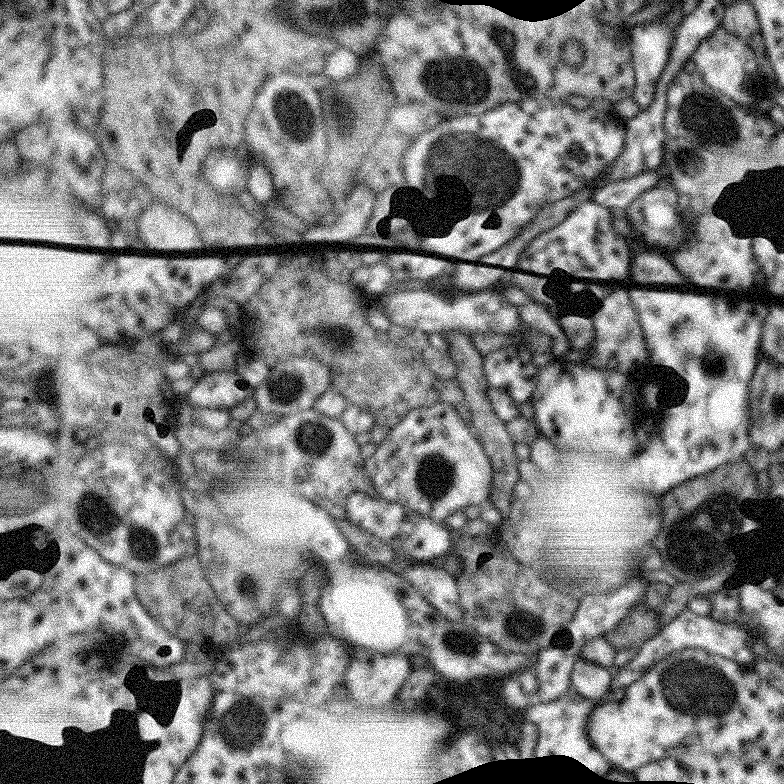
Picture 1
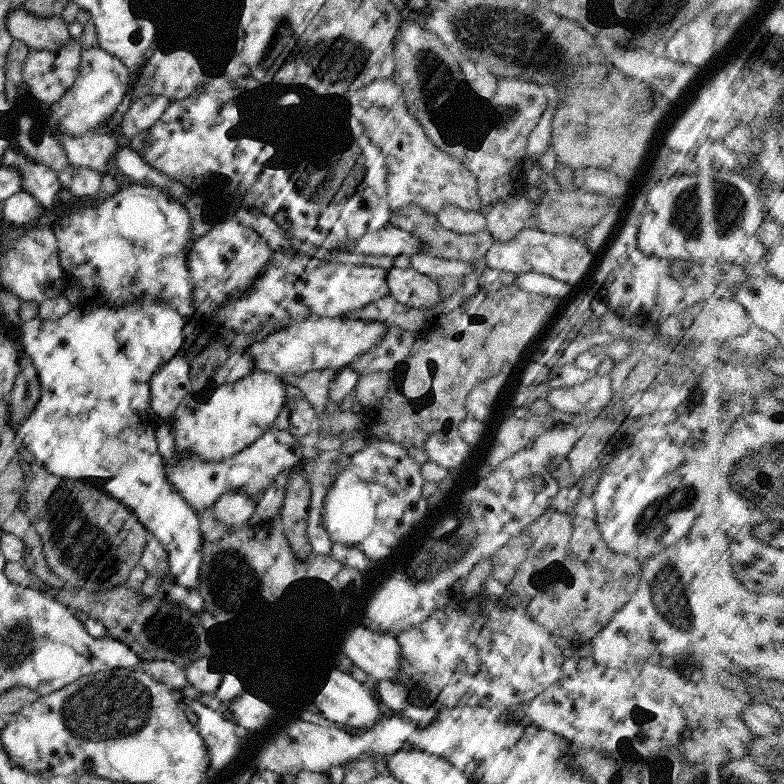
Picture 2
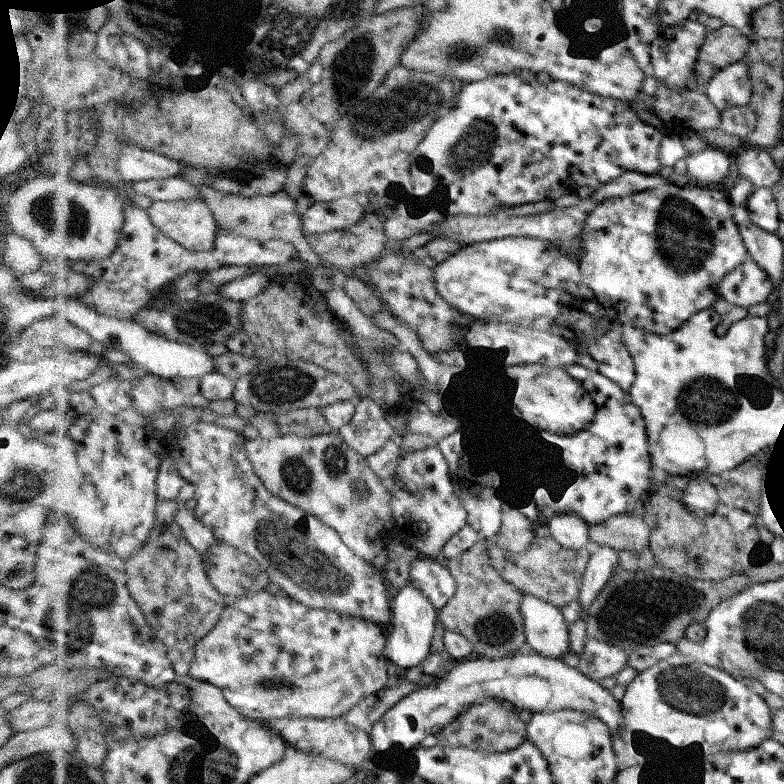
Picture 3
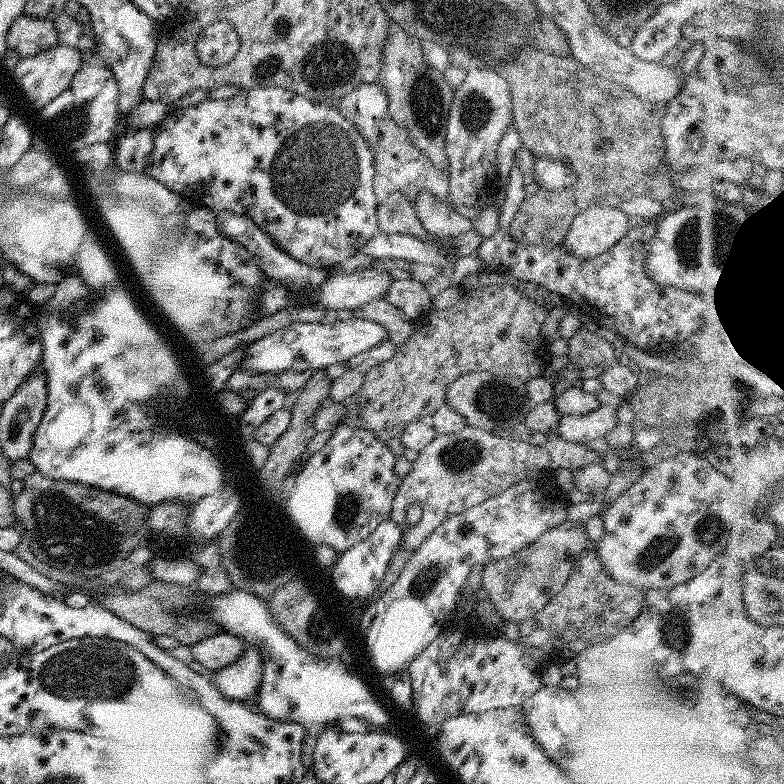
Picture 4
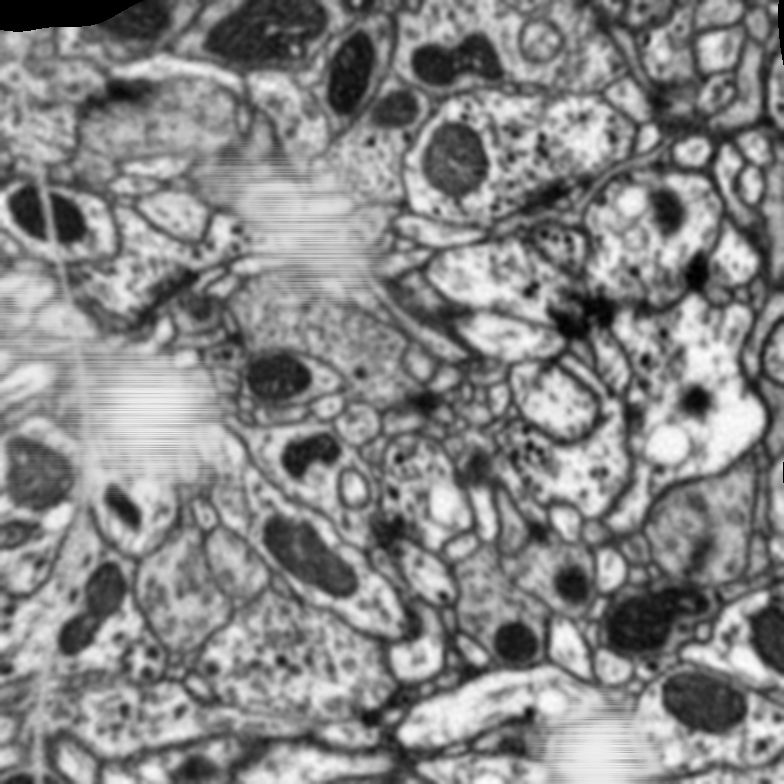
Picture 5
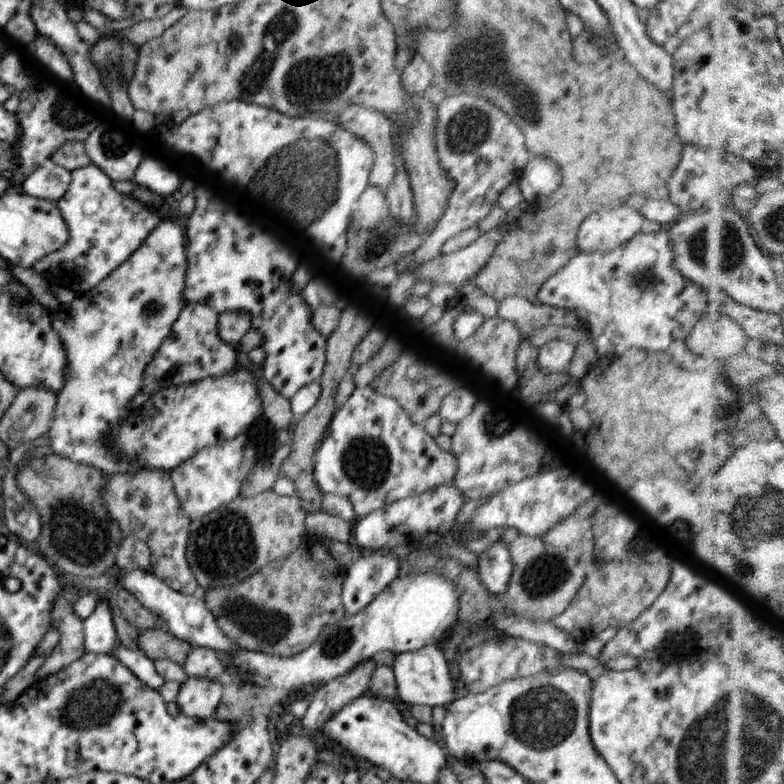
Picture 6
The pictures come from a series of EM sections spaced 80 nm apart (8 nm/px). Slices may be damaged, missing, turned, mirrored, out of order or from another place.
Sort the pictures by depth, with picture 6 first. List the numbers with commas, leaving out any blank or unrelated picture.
6, 1, 4, 2, 5, 3

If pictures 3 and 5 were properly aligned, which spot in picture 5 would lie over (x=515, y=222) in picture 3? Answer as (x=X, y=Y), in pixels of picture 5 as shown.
(x=511, y=223)

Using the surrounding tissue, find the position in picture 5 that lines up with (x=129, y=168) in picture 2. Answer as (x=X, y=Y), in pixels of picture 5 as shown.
(x=643, y=150)

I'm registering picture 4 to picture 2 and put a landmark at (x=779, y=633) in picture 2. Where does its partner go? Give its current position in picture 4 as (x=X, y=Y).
(x=780, y=662)

